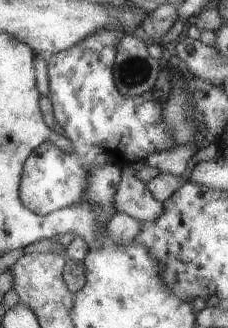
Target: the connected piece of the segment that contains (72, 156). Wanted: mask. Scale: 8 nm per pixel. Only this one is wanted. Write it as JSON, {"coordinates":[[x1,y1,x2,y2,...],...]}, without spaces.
{"coordinates":[[101,30,87,36,68,50,47,56,49,94,52,101,54,116,63,127,65,137,74,145,72,153,63,153,50,142,43,142,33,150,25,160,20,175,18,196,20,202,33,213,44,216,62,207,78,202,86,188,86,177,98,167,107,164,127,167,133,161,145,160,151,153,172,149,177,145,167,132,161,112,165,107,159,104,153,91,137,97,121,95,117,89,113,67,117,53,117,42,120,33,114,30]]}

